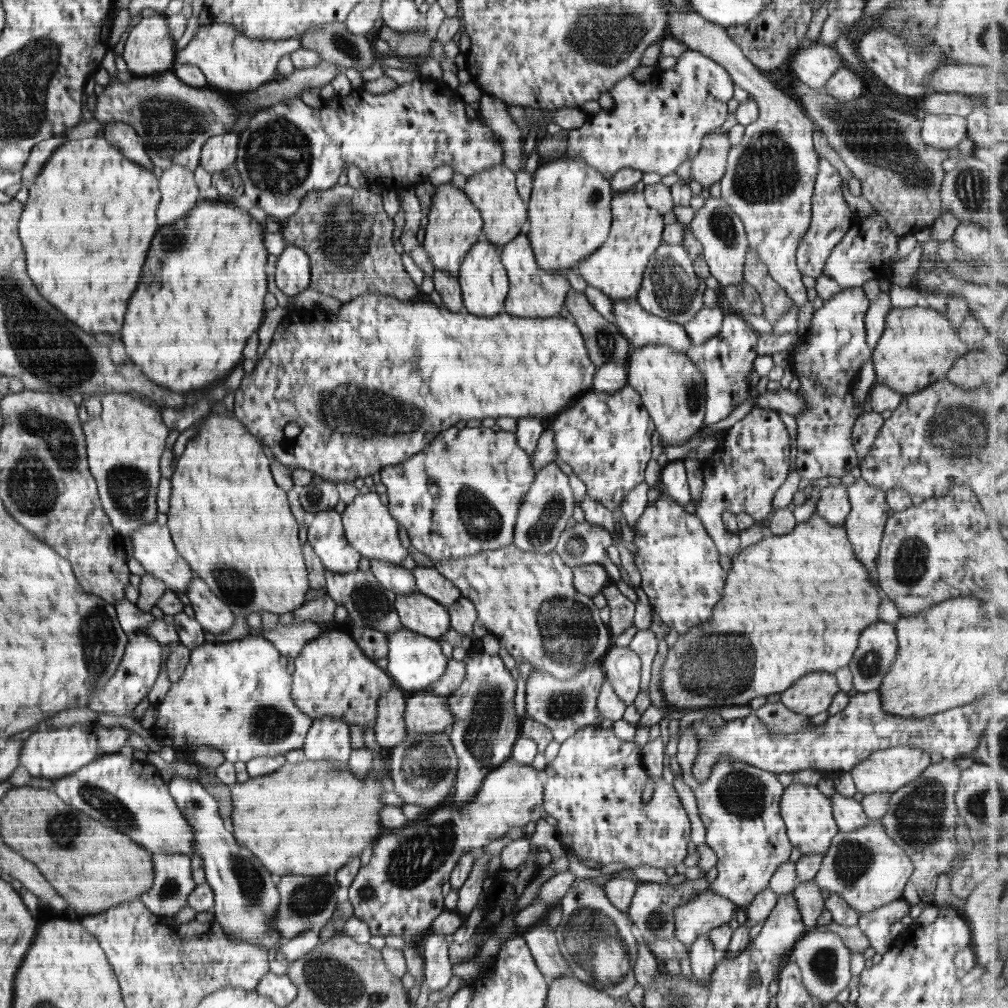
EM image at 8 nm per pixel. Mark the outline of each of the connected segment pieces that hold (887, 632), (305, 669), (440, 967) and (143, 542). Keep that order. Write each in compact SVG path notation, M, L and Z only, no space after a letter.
M878 621L860 635L860 642L849 664L853 687L866 693L880 688L897 655L899 644L895 625Z
M336 626L329 627L314 640L309 640L295 657L295 670L293 676L291 695L294 704L304 713L310 716L310 720L322 720L323 716L333 716L342 720L348 726L360 725L365 730L366 726L376 726L377 700L390 687L396 686L393 678L376 665L376 662L368 658L354 639Z
M428 932L423 938L421 952L424 963L424 980L431 991L442 990L452 975L449 943L444 935Z
M157 523L130 533L133 557L141 562L148 575L155 576L176 593L186 593L196 574L176 550L169 528Z

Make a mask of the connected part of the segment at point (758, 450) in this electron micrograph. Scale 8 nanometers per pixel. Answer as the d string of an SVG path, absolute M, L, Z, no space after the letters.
M754 406L727 432L712 458L715 472L702 469L704 488L700 492L700 500L695 503L695 515L702 521L719 554L734 557L740 550L740 537L726 529L721 513L730 511L737 515L746 512L754 517L756 523L770 519L774 494L788 478L792 466L792 461L788 459L791 440L778 411L758 406Z

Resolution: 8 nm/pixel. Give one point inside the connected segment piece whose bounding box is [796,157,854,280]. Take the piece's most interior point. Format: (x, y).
(831, 218)

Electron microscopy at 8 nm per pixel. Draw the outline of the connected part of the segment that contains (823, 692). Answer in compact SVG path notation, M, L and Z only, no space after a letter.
M816 671L805 674L781 692L781 703L793 713L812 717L827 710L838 691L834 673Z

